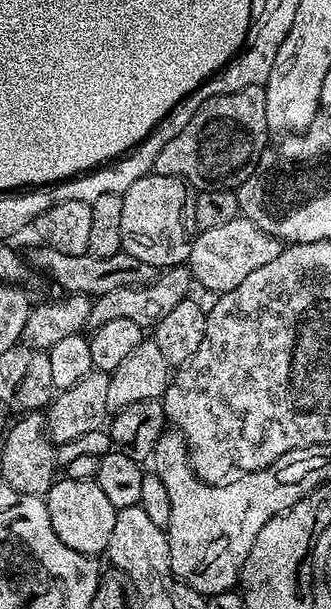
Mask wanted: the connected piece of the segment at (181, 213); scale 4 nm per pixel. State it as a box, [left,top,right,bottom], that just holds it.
[121,173,199,269]

